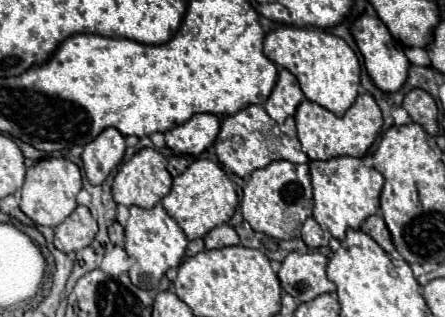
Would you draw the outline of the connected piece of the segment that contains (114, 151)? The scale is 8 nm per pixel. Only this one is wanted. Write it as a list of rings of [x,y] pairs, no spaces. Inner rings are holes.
[[[106,128],[98,138],[84,146],[84,172],[92,184],[102,184],[106,176],[120,164],[126,150],[124,136],[116,128]]]

